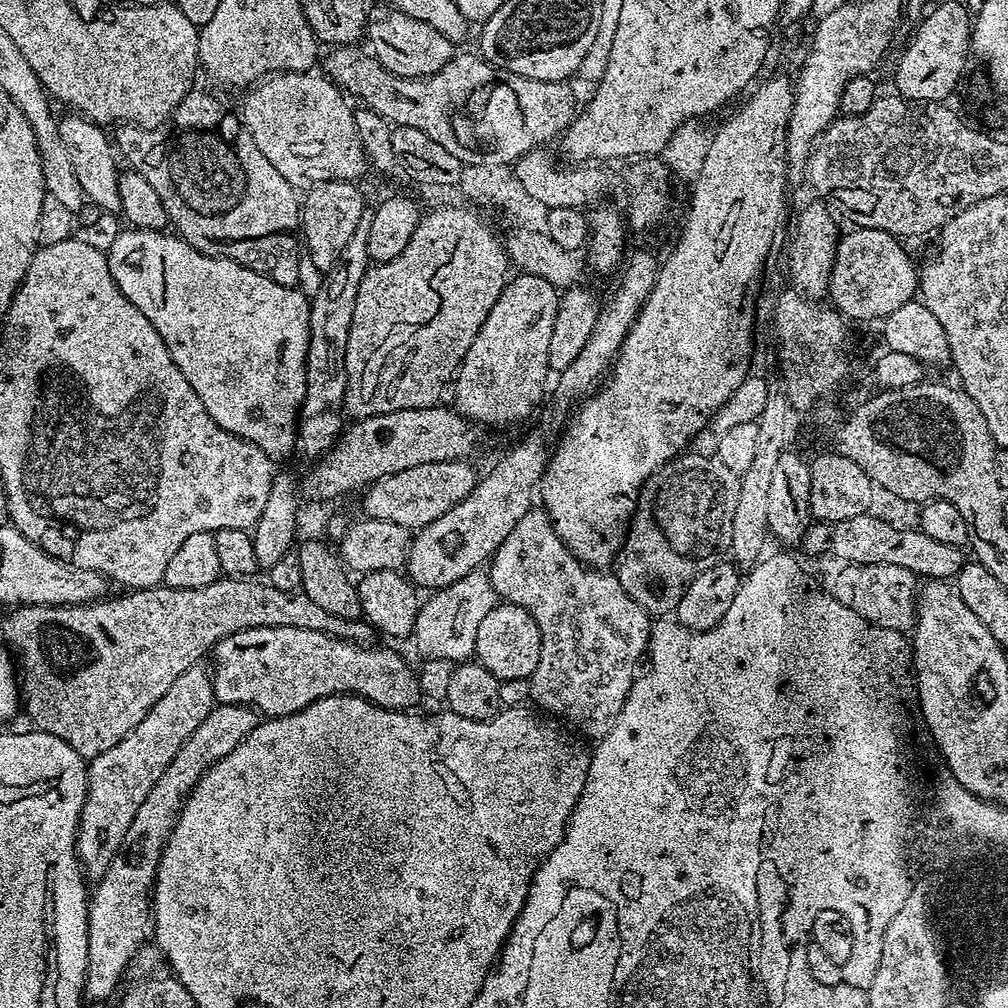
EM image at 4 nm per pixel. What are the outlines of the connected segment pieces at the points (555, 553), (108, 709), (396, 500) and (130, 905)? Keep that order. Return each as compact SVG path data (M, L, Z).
M533 506L529 512L522 514L518 526L510 530L506 542L502 542L492 555L486 571L497 597L503 603L522 606L522 610L526 610L538 626L540 657L530 677L531 703L536 703L535 707L541 713L549 712L581 728L591 738L603 736L612 727L636 681L648 647L648 637L652 634L653 621L648 612L642 610L642 606L638 606L626 590L622 590L618 578L611 571L583 564L562 542L562 538L558 538L548 513L540 506Z
M221 578L210 582L210 586L202 586L198 590L178 590L167 586L157 586L154 588L138 588L135 590L121 591L121 596L115 594L109 595L102 600L96 600L93 604L25 604L16 606L11 609L12 612L4 620L4 637L3 643L10 649L11 655L14 657L15 663L18 665L18 685L19 691L22 693L22 712L32 719L31 727L38 732L46 734L54 734L54 738L62 738L62 742L66 742L66 746L70 746L83 756L85 761L90 761L96 755L106 752L110 747L121 742L126 734L130 734L134 730L138 722L150 713L150 708L158 702L170 684L174 682L180 674L190 670L191 667L199 665L201 661L209 655L211 649L216 647L222 638L226 638L235 632L242 630L254 630L255 628L281 628L282 626L294 626L302 630L318 630L318 634L326 634L333 636L339 640L348 640L352 644L363 644L372 646L377 643L378 633L367 620L361 618L359 620L347 620L346 618L338 618L334 614L330 614L327 610L322 610L322 606L317 604L303 590L287 592L286 590L278 590L270 583L263 579L257 578Z
M447 460L446 462L430 462L422 466L410 466L410 470L398 470L398 474L376 480L363 489L363 515L370 520L389 520L398 522L398 526L409 530L419 530L440 518L470 490L474 490L478 472L464 460Z
M216 704L183 742L134 815L121 848L90 892L84 978L84 995L89 1001L108 1000L112 995L117 995L124 971L135 961L145 943L144 935L149 935L152 888L156 885L158 862L188 793L202 778L202 774L206 774L206 770L210 770L216 761L230 754L230 750L234 750L234 746L238 746L238 742L242 742L242 738L250 734L257 723L256 709L247 704Z

